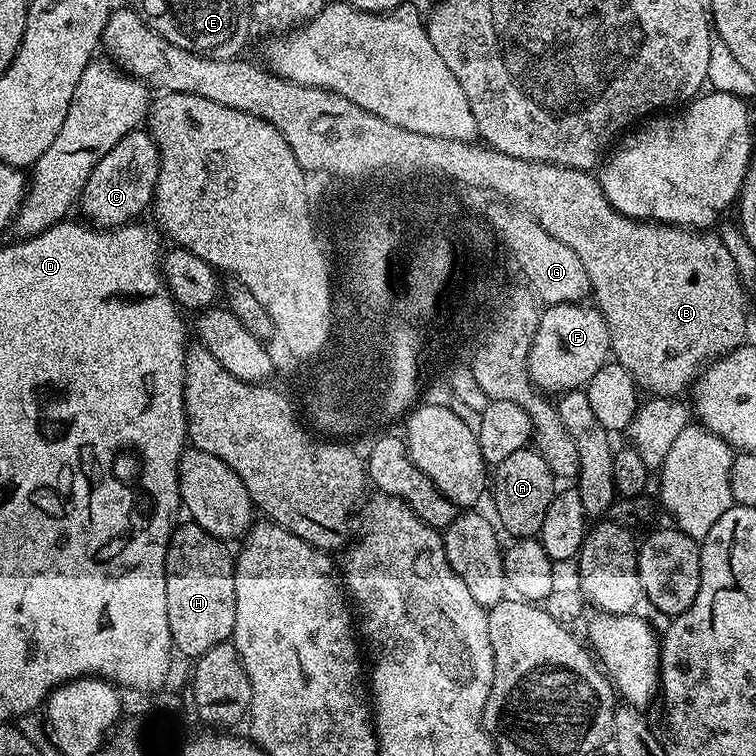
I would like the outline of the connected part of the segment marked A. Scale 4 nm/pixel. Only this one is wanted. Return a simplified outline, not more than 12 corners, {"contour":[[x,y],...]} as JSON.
{"contour":[[522,447],[495,465],[490,500],[512,538],[532,538],[558,481]]}

